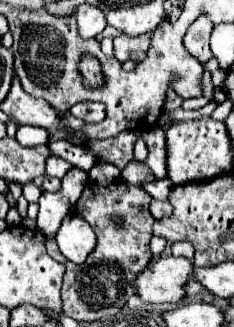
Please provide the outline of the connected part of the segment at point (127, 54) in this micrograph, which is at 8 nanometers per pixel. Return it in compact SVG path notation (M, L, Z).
M150 33L138 35L138 37L128 37L120 35L114 39L114 55L120 63L124 61L144 61L146 53L150 49Z

